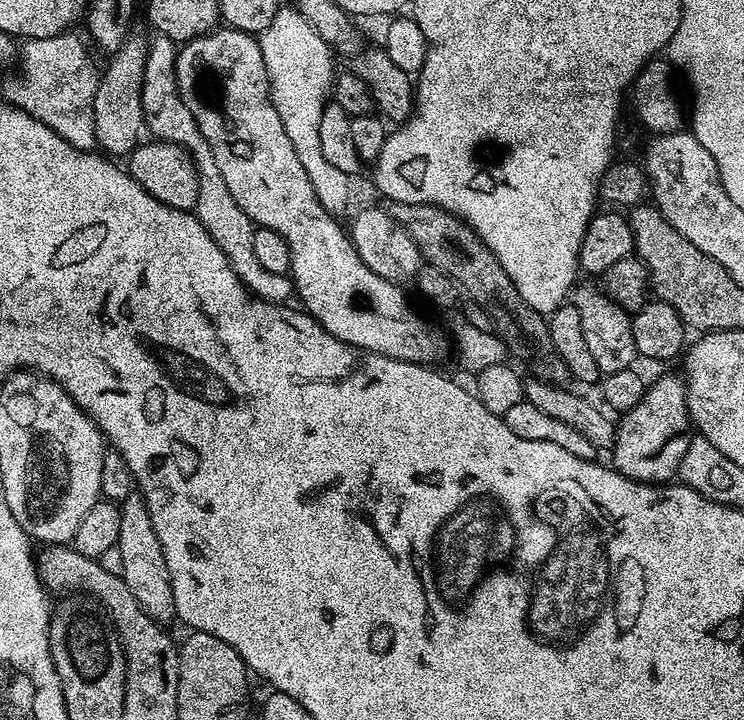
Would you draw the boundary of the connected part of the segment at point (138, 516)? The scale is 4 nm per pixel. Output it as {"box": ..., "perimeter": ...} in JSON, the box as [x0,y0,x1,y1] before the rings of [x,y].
{"box":[116,490,175,624],"perimeter":[[[133,490],[130,498],[126,498],[120,505],[122,514],[122,527],[118,534],[116,549],[122,554],[122,570],[120,576],[130,586],[130,592],[137,598],[139,605],[156,621],[166,624],[175,617],[173,586],[170,582],[170,570],[166,570],[166,558],[162,554],[162,542],[158,542],[158,534],[154,530],[154,522],[150,522],[150,510],[146,508],[146,502],[139,491]]]}

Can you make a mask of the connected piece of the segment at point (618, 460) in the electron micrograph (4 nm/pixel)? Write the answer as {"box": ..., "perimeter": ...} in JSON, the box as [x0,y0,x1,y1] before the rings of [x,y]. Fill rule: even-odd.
{"box":[610,376,690,484],"perimeter":[[[660,376],[653,384],[651,381],[644,389],[642,402],[619,417],[610,464],[626,478],[643,484],[667,484],[679,473],[690,439],[690,421],[688,390],[685,381],[676,376]]]}

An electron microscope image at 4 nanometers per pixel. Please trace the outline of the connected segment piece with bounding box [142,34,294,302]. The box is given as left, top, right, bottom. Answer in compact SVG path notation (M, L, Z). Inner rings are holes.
M159 34L153 35L153 37L153 40L150 40L144 81L142 82L142 114L144 115L145 129L149 133L152 132L151 135L155 139L176 144L188 153L192 165L196 167L198 176L198 202L194 214L200 219L202 226L210 234L210 238L214 238L214 242L218 244L218 250L222 250L222 254L226 254L234 274L238 274L244 287L252 295L260 297L261 300L269 302L287 301L287 296L291 297L294 292L291 279L285 274L270 274L266 270L262 270L262 265L258 263L258 257L254 255L254 225L252 220L241 210L238 202L234 202L234 194L230 194L230 189L226 187L226 182L222 178L222 170L218 170L218 162L214 162L214 150L210 150L202 130L198 130L198 122L194 118L194 114L190 114L190 106L186 106L186 102L182 98L180 87L176 81L176 54L178 51L176 41Z

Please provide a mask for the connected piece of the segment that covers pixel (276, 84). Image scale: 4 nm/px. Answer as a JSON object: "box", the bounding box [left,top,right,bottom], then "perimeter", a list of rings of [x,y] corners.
{"box":[259,6,352,217],"perimeter":[[[282,6],[274,14],[274,22],[259,33],[262,62],[266,62],[268,75],[268,92],[274,102],[274,110],[278,110],[278,118],[282,118],[282,126],[290,137],[290,146],[302,162],[302,170],[310,178],[310,186],[314,186],[314,194],[318,194],[318,202],[333,216],[343,217],[348,208],[348,199],[352,196],[352,184],[349,173],[338,170],[331,162],[326,162],[326,154],[322,154],[322,134],[320,128],[326,122],[324,103],[329,103],[330,93],[334,88],[334,71],[332,72],[333,49],[320,37],[318,30],[302,18],[295,7]]]}

